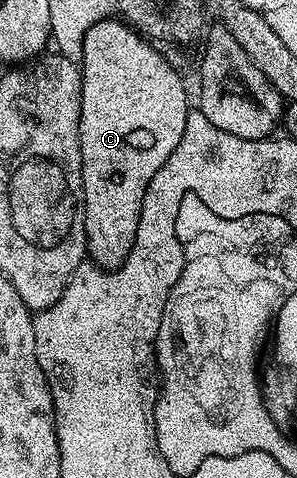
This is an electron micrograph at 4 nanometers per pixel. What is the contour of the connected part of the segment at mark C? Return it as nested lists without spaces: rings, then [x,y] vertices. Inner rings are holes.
[[[113,17],[106,18],[103,22],[98,22],[92,28],[88,28],[88,32],[84,36],[82,41],[82,61],[80,63],[80,69],[82,72],[82,99],[80,100],[80,152],[82,153],[82,203],[84,204],[84,224],[86,225],[86,252],[89,261],[93,262],[95,266],[101,266],[103,270],[116,270],[119,266],[124,264],[124,260],[128,256],[128,252],[132,252],[132,244],[136,240],[136,228],[140,224],[140,212],[142,211],[142,205],[144,204],[144,196],[146,195],[146,189],[148,184],[152,180],[152,176],[156,176],[156,172],[160,170],[164,164],[164,160],[168,160],[168,156],[172,154],[176,148],[176,144],[180,144],[180,136],[184,136],[184,128],[186,127],[186,115],[188,113],[188,105],[186,106],[186,86],[182,83],[180,75],[174,71],[174,66],[161,54],[157,45],[151,44],[147,39],[143,38],[133,26],[127,24],[125,21],[117,20],[114,22]]]

